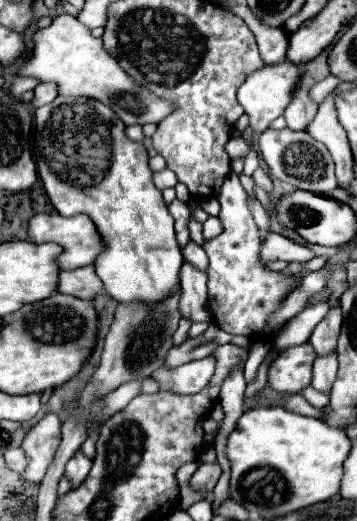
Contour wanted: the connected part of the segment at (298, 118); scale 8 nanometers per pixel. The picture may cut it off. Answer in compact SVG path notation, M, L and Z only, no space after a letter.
M305 70L301 74L299 84L295 86L293 94L291 94L291 104L285 110L285 120L287 120L287 128L291 130L305 130L307 124L313 120L315 112L317 112L317 102L311 100L309 96L309 82L305 80Z

